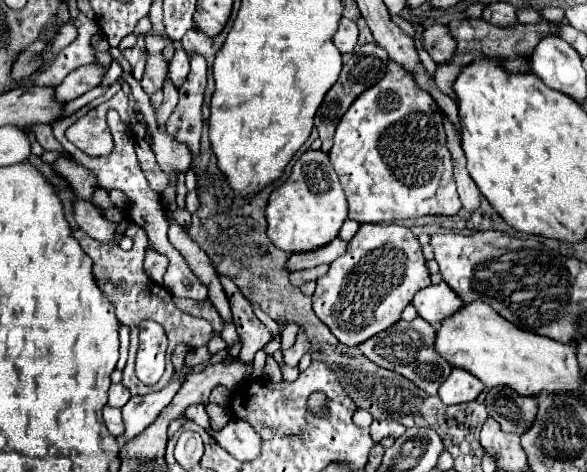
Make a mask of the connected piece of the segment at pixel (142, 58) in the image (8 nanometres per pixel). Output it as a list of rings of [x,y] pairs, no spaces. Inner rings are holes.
[[[140,34],[140,36],[138,36],[136,46],[132,46],[132,48],[124,50],[124,56],[128,58],[130,66],[134,68],[134,78],[136,78],[136,80],[140,80],[140,78],[142,78],[142,72],[144,72],[144,66],[146,66],[146,56],[148,56],[146,46],[144,46],[144,34]]]

